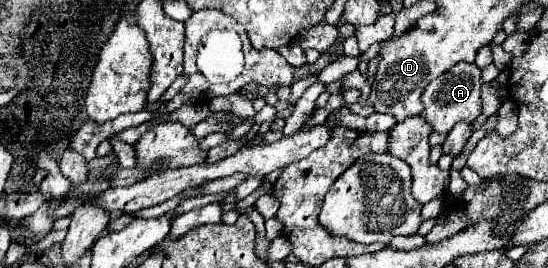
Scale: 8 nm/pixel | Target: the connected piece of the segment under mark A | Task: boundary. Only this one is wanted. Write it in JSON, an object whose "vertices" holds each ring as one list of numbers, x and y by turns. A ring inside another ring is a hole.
{"vertices":[[457,63,447,73,433,79,421,95,425,105,423,115,433,131,449,133,459,121,475,121,481,113,481,85,481,69,475,63]]}

